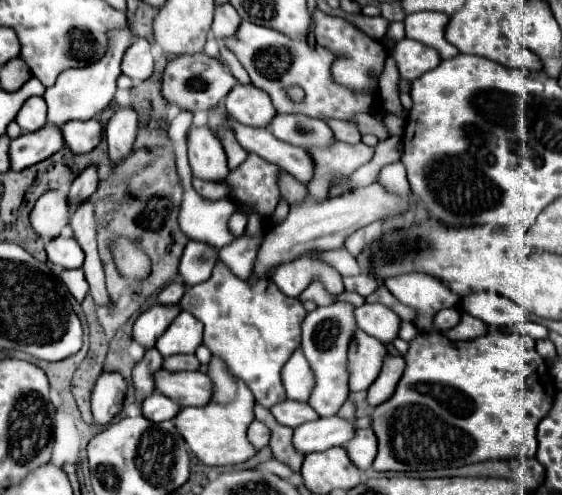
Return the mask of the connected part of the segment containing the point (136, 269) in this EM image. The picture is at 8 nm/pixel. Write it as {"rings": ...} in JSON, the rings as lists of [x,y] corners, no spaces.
{"rings":[[[117,239],[113,243],[113,259],[119,273],[125,277],[143,279],[149,273],[149,257],[129,239]]]}

